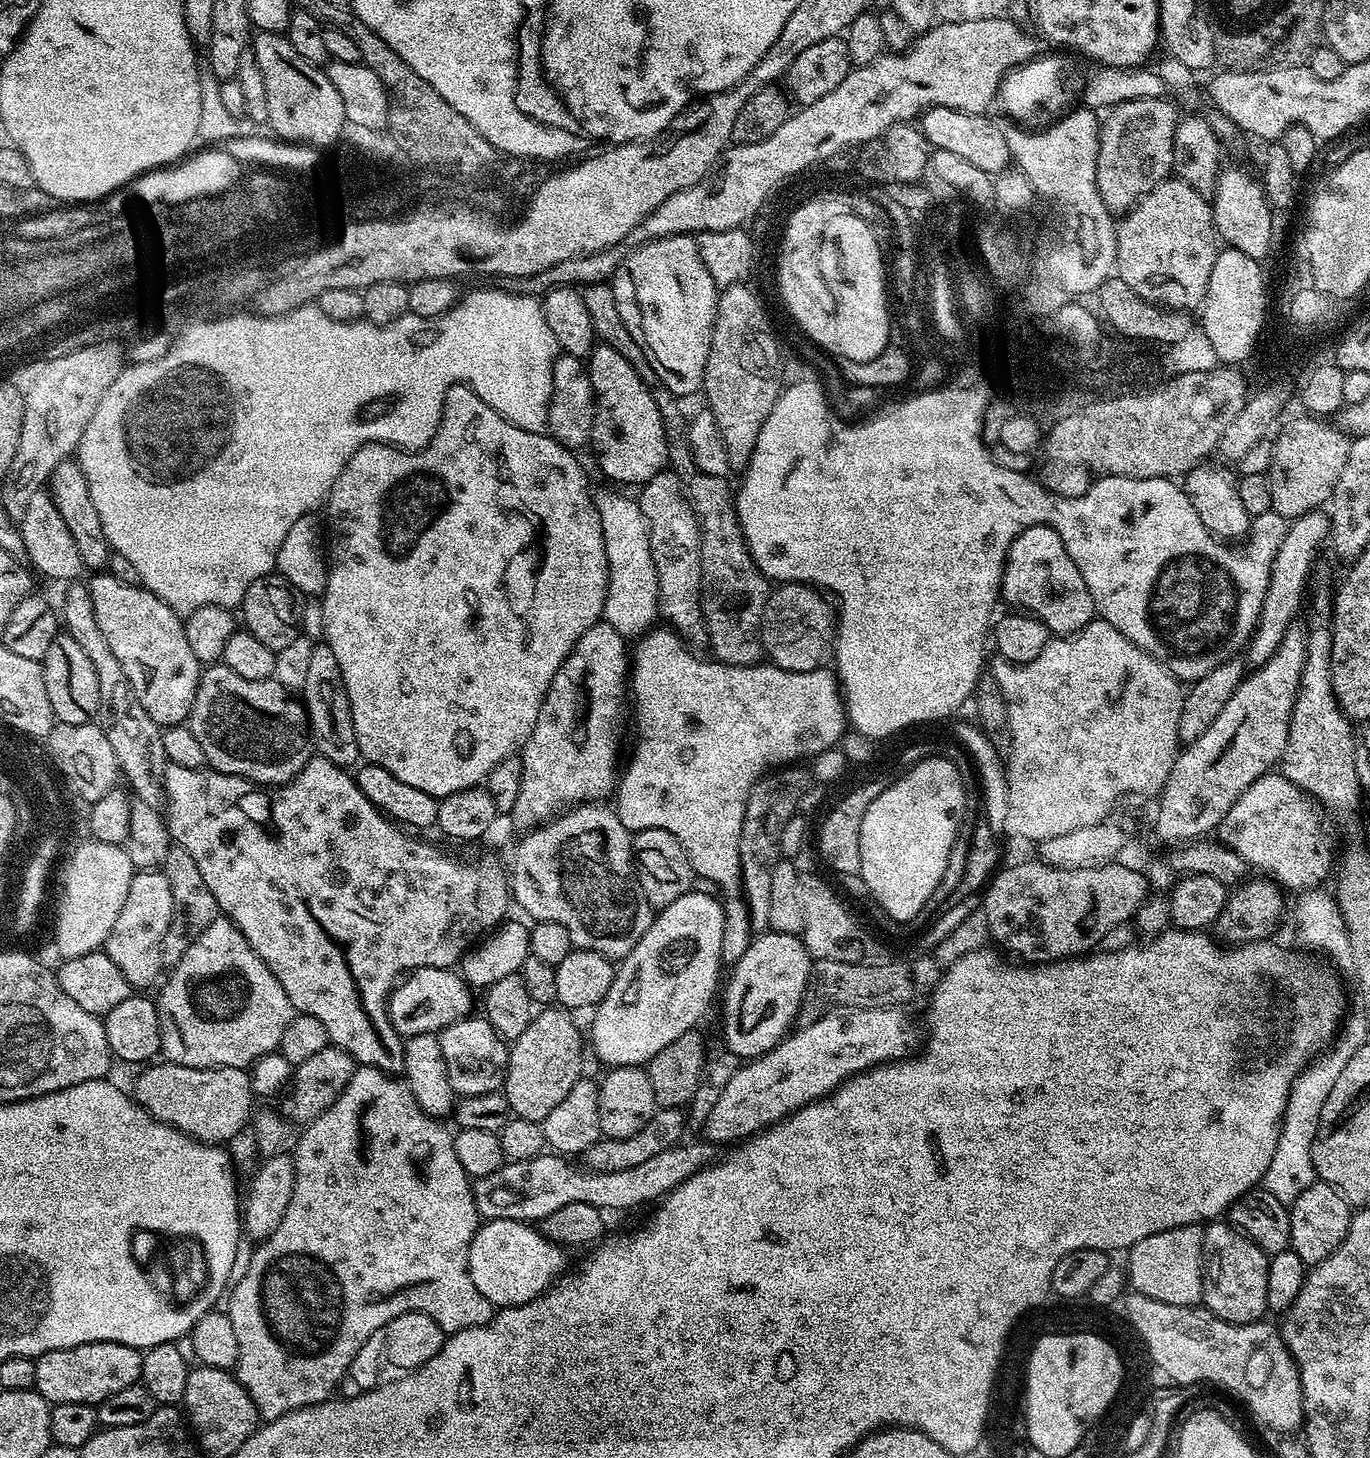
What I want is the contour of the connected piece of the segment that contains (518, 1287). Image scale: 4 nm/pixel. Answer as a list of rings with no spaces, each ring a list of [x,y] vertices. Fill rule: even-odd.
[[[484,1220],[470,1242],[470,1282],[474,1282],[474,1286],[478,1286],[478,1294],[497,1309],[517,1308],[543,1296],[565,1275],[569,1267],[567,1254],[561,1245],[547,1240],[539,1227],[523,1220]]]

